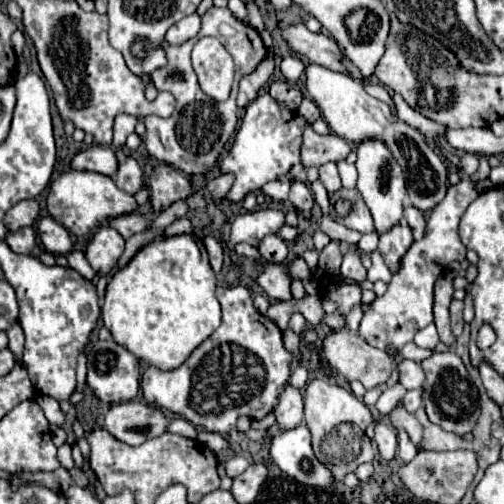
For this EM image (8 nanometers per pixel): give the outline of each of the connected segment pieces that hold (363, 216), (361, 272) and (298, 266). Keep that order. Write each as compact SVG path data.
M339 189L337 193L331 195L331 203L337 199L349 199L353 203L353 211L343 219L345 227L355 229L359 233L375 233L375 225L373 225L369 207L363 203L363 197L359 195L357 189Z
M353 245L349 247L349 251L343 257L341 275L355 275L355 281L357 283L363 283L367 279L367 269L361 265L361 257L355 253L355 247Z
M299 255L299 257L295 257L291 263L289 263L289 275L293 277L293 279L307 279L307 277L313 277L313 273L315 271L311 271L309 267L307 267L307 263L305 263L305 259Z

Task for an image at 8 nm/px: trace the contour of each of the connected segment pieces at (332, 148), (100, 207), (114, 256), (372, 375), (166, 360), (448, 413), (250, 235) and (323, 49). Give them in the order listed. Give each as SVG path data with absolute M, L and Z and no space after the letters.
M307 125L303 133L303 147L301 147L301 163L305 169L311 165L321 167L329 161L341 161L349 155L351 147L347 141L343 141L339 135L319 135Z
M67 171L59 175L51 183L49 197L47 197L47 207L49 213L53 215L55 221L63 223L71 235L85 235L95 229L95 225L105 223L107 219L133 213L139 209L135 197L115 185L115 181L109 175L99 175L99 173L89 173L89 171Z
M101 225L93 233L93 239L89 241L85 257L99 275L107 275L117 265L123 249L125 249L125 239L109 225Z
M343 327L343 331L329 329L329 333L323 339L323 353L325 353L325 359L331 369L339 371L343 377L347 377L347 381L359 379L365 385L365 389L371 389L375 385L383 383L395 369L395 357L371 347L369 343L363 343L363 339L359 339L359 335L351 333L347 327Z
M163 235L141 247L133 255L133 259L109 279L101 317L119 345L123 345L149 365L171 371L185 363L193 349L199 347L219 327L221 305L215 297L215 287L217 277L211 271L209 257L201 243L191 235Z
M453 351L445 353L433 353L429 359L421 363L427 381L425 381L425 393L423 393L423 405L427 411L427 417L431 423L439 425L443 431L455 433L459 437L469 435L475 429L475 423L479 421L481 407L479 407L479 393L473 385L461 357Z
M257 209L243 213L231 225L231 241L233 243L243 241L257 247L265 235L277 233L283 223L285 215L279 209Z
M303 23L299 25L281 25L285 41L295 49L297 53L303 53L309 57L309 61L319 63L331 71L339 71L343 75L351 75L343 63L343 55L335 39L331 39L327 33L311 33Z

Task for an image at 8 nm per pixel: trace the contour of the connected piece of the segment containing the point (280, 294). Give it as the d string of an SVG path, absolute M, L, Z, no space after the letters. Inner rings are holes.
M265 265L261 269L259 275L259 285L263 287L263 291L271 297L271 299L279 299L279 301L289 301L293 295L289 291L289 283L291 277L287 275L283 265Z

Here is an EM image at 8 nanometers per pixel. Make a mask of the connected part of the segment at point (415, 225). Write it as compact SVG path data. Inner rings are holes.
M409 205L409 207L405 207L403 217L409 223L409 227L413 229L413 239L421 239L423 231L425 231L425 215L423 215L423 211Z

